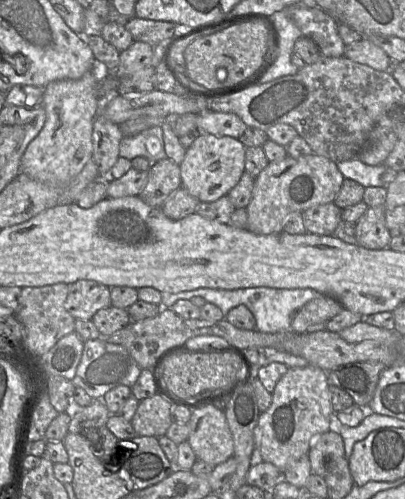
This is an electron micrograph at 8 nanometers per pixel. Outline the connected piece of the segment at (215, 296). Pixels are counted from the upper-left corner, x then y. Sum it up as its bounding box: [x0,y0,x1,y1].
[161,287,323,333]

